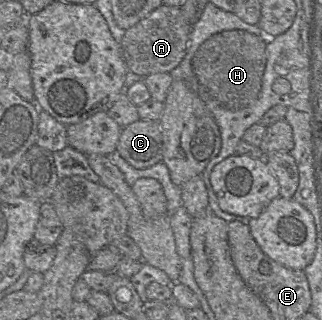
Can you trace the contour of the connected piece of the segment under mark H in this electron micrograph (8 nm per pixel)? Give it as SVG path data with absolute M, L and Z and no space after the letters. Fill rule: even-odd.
M240 29L225 30L205 40L191 59L191 82L174 80L164 101L159 119L163 142L162 162L167 166L172 182L181 187L195 176L202 176L207 164L218 154L221 147L219 128L204 101L216 101L227 109L249 106L259 95L266 65L266 46L270 37L256 35Z

